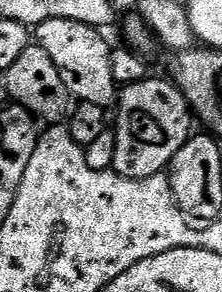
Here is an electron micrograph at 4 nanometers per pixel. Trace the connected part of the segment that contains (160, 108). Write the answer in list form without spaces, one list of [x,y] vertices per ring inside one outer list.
[[[154,76],[147,77],[144,82],[137,82],[131,86],[121,87],[120,93],[116,98],[116,111],[118,110],[118,135],[114,138],[114,158],[115,162],[112,163],[113,169],[117,173],[122,174],[126,178],[147,178],[148,176],[156,176],[163,173],[169,167],[170,161],[176,156],[176,152],[179,152],[180,148],[184,147],[184,144],[192,137],[192,130],[190,130],[190,122],[192,123],[192,111],[190,105],[186,102],[186,97],[178,91],[178,87],[174,85],[173,81],[165,80],[161,82],[160,79],[154,78]]]

